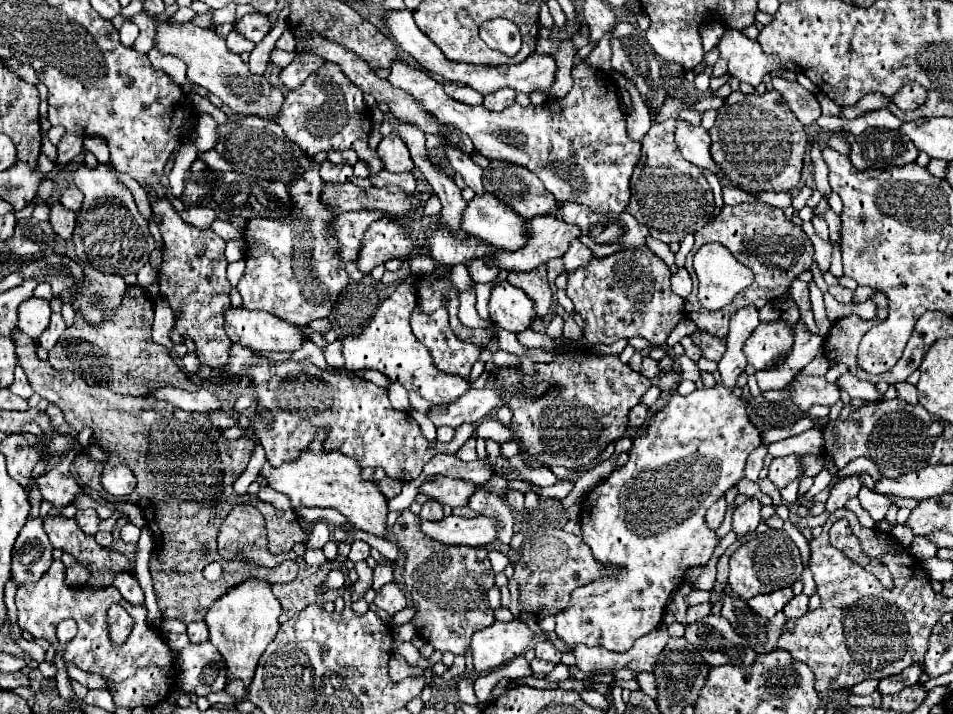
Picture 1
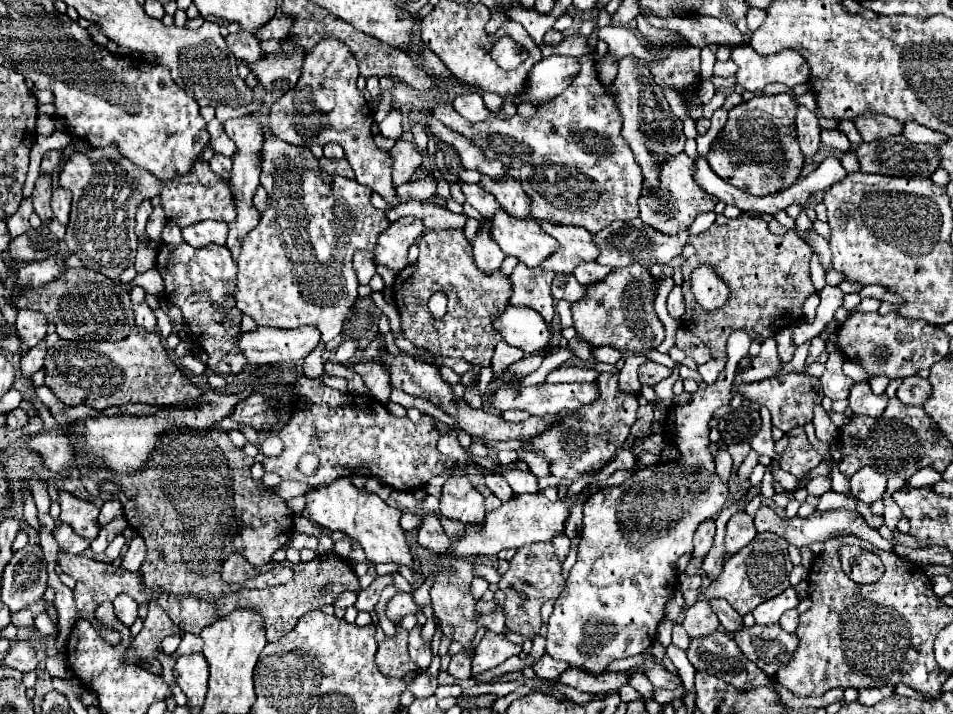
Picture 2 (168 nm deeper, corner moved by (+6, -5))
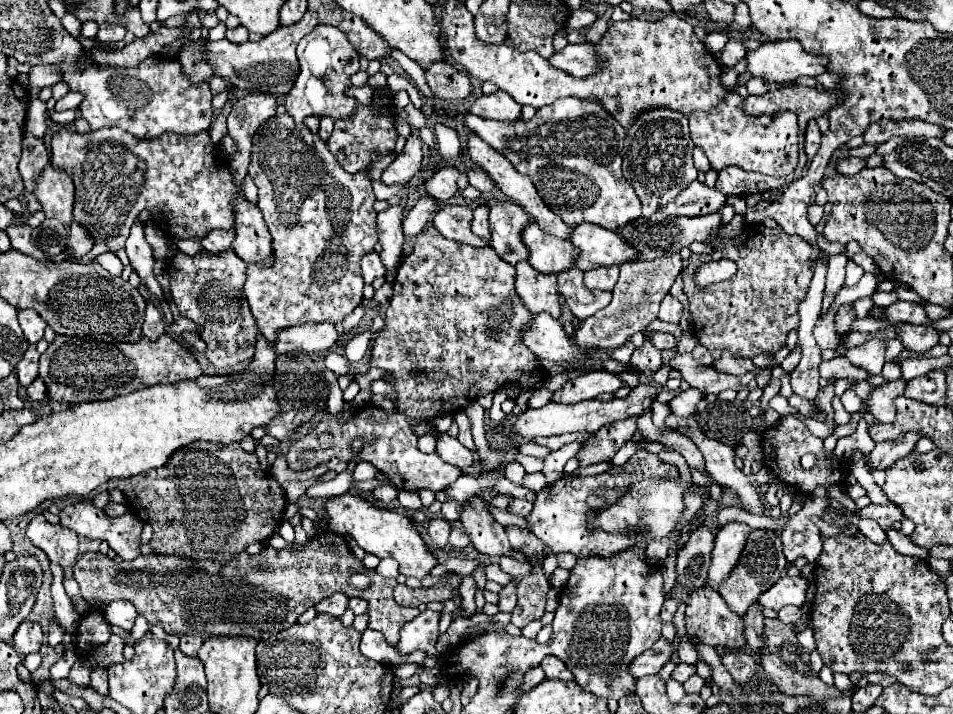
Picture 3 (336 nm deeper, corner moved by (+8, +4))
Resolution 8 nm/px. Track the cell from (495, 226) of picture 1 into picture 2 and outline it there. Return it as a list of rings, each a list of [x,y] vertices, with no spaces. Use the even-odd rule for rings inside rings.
[[[498,211],[492,221],[486,219],[486,221],[482,221],[482,225],[484,223],[490,223],[490,235],[492,235],[492,239],[496,239],[496,243],[500,245],[500,249],[506,255],[518,257],[530,269],[540,267],[542,261],[548,259],[554,249],[558,249],[558,241],[554,237],[550,237],[548,233],[544,233],[542,227],[540,227],[540,223],[536,219],[516,219],[516,217],[508,215],[506,211]]]

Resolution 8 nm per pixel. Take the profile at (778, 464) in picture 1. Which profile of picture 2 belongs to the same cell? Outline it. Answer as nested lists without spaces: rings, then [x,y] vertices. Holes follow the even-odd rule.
[[[794,427],[786,435],[788,447],[780,455],[780,467],[792,473],[796,479],[802,479],[804,475],[808,475],[810,469],[814,469],[822,461],[822,457],[820,453],[816,453],[816,449],[812,449],[802,427]]]

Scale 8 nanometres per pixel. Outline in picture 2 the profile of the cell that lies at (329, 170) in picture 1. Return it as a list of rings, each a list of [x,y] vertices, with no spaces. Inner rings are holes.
[[[320,159],[320,167],[324,173],[330,175],[342,175],[342,177],[350,177],[354,179],[354,171],[350,171],[350,163],[346,159]]]

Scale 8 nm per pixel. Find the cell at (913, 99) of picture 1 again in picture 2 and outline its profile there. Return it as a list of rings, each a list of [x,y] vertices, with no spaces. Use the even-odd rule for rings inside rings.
[[[862,115],[856,121],[856,129],[860,131],[862,139],[870,143],[874,139],[884,139],[888,135],[900,135],[904,123],[898,123],[896,119],[890,119],[886,115]]]

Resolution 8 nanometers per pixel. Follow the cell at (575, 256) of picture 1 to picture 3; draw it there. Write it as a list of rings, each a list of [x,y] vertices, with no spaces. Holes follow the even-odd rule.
[[[608,266],[608,268],[592,268],[584,274],[584,282],[588,288],[598,288],[610,292],[618,280],[620,266]]]

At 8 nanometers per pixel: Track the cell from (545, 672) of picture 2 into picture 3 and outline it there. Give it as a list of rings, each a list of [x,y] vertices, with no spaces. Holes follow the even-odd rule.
[[[546,656],[542,660],[540,668],[544,670],[546,678],[556,678],[556,680],[572,680],[574,678],[574,674],[566,668],[566,664],[556,656]]]

